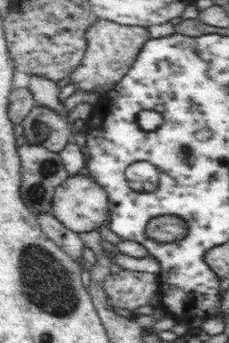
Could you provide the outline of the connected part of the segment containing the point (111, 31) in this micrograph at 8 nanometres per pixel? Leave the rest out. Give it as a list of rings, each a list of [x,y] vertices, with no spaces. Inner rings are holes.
[[[97,18],[94,24],[87,27],[85,38],[87,46],[84,57],[69,76],[78,90],[94,92],[102,98],[126,75],[139,51],[151,37],[146,27],[120,25]]]

